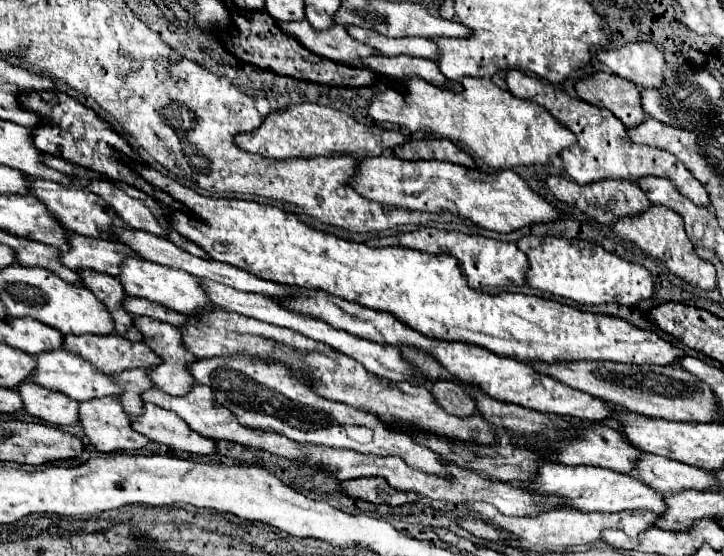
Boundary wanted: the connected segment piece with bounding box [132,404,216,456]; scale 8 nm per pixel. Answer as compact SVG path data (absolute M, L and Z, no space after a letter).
M144 404L144 414L132 422L132 428L152 442L168 448L188 450L198 456L210 456L216 452L216 440L200 436L198 432L190 430L178 414L154 404Z

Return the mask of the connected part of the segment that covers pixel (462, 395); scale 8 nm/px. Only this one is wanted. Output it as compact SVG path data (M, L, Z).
M450 380L436 382L436 388L434 388L432 396L452 416L468 418L476 412L476 402L468 396L468 392L462 386L450 382Z

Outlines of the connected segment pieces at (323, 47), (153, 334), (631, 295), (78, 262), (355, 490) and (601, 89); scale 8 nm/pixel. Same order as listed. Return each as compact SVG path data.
M304 18L300 22L278 22L278 26L280 30L284 30L284 34L302 42L304 48L332 62L358 62L360 58L378 54L370 46L364 46L350 38L346 28L338 24L332 26L332 30L312 30L312 26L308 26L308 20Z
M138 316L136 318L136 328L144 334L144 342L148 342L148 346L152 346L152 350L156 354L160 354L160 358L164 360L164 364L156 366L156 368L150 368L148 370L148 376L152 378L154 386L172 394L172 396L184 396L188 394L188 390L192 390L192 386L196 384L196 380L192 378L192 374L188 372L188 366L200 358L194 358L194 354L190 350L186 350L184 342L182 342L182 330L172 326L172 324L166 324L166 322L158 322L154 318L146 318L146 316Z
M524 236L516 246L528 256L528 286L556 294L560 298L572 298L578 304L602 304L616 302L632 306L640 300L654 296L654 278L652 274L636 262L618 258L616 254L604 250L602 246L568 240L568 238L536 238Z
M68 234L70 250L62 252L62 264L72 270L96 270L110 276L120 276L120 258L136 254L126 244L108 238L88 238Z
M354 478L342 482L342 494L354 500L366 500L372 504L390 504L402 506L416 502L420 496L416 492L394 490L384 478Z
M596 72L576 82L576 94L594 106L610 110L626 128L638 126L646 118L640 106L640 90L626 78Z

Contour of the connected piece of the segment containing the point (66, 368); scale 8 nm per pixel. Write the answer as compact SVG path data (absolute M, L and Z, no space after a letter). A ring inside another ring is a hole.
M64 348L54 350L54 352L38 354L36 362L38 362L38 370L32 376L32 380L36 384L40 384L44 388L50 388L50 390L60 390L60 392L64 392L66 396L70 396L78 402L92 400L92 398L104 398L104 396L120 396L120 386L116 386L116 382L112 382L112 376L102 374L90 362L86 362L78 354L72 354Z

